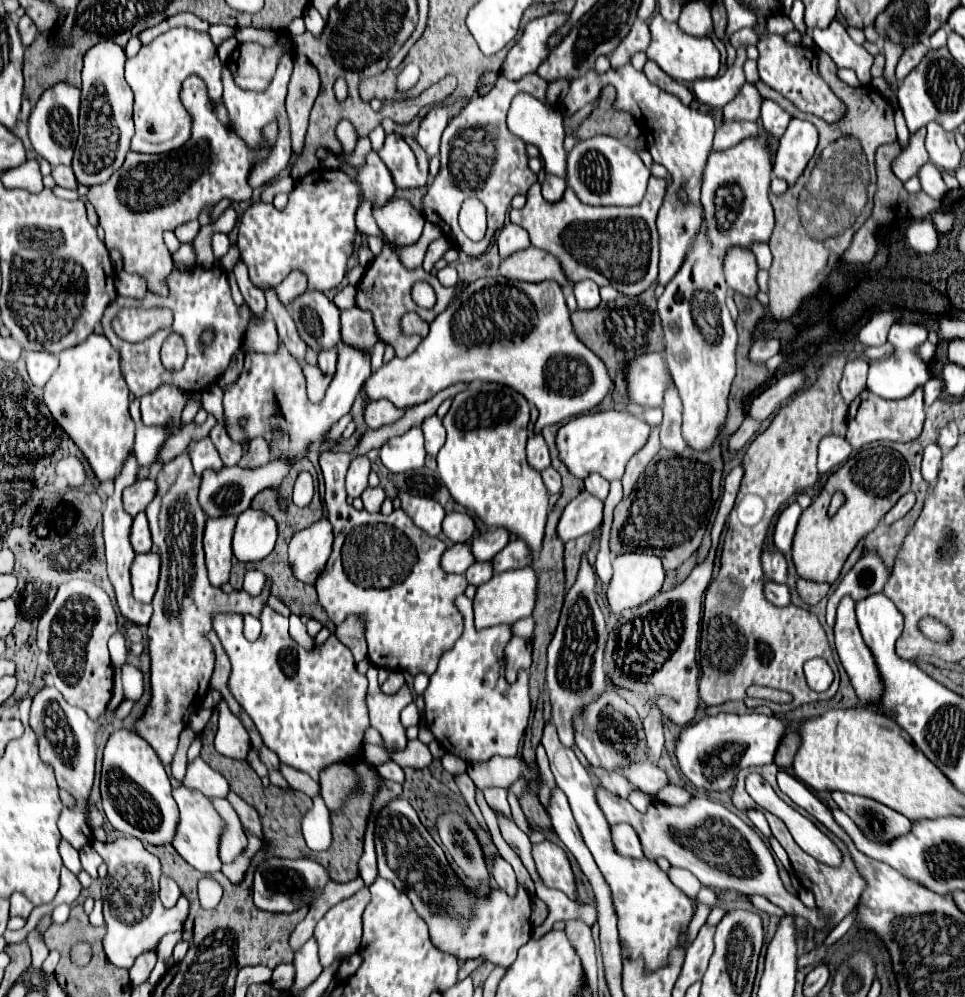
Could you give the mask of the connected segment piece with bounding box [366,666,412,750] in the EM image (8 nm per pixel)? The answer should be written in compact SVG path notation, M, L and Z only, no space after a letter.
M370 666L366 676L368 676L366 706L368 706L372 728L376 728L382 734L390 750L404 750L408 738L406 738L406 728L402 728L400 722L400 712L404 706L412 702L412 694L408 686L400 688L394 696L386 696L378 686L378 668Z

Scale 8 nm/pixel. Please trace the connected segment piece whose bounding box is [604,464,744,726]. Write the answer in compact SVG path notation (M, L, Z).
M740 464L732 468L732 472L724 478L724 496L722 496L718 516L712 528L712 550L710 550L708 560L696 566L678 588L670 592L660 592L656 598L652 598L650 602L638 608L624 610L606 642L604 662L606 662L606 674L610 676L610 680L634 692L646 692L650 698L654 698L654 702L658 702L666 718L670 718L678 726L688 726L690 722L694 722L696 712L700 710L700 694L698 694L700 666L696 660L696 652L698 652L698 634L700 634L702 596L704 596L706 586L710 584L714 552L716 552L724 522L734 506L734 500L736 500L736 494L744 476L742 472L744 468Z

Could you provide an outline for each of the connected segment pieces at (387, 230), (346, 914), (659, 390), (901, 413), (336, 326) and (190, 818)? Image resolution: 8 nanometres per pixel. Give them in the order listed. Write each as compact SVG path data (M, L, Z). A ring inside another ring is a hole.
M390 198L382 206L372 208L372 216L384 238L398 246L410 246L422 236L424 216L404 198Z
M362 888L348 900L330 908L314 928L314 938L320 948L320 962L324 968L332 966L336 958L346 960L360 950L362 912L370 902L370 890Z
M642 354L628 362L626 370L630 400L644 408L662 406L666 390L674 386L664 358L660 354Z
M922 388L904 400L884 400L870 390L858 394L858 398L850 404L848 412L848 442L854 450L861 450L864 444L876 440L892 440L892 442L912 442L920 436L924 426L924 402Z
M306 290L290 302L290 314L300 338L312 350L334 348L340 342L340 310L318 290Z
M188 786L176 788L174 800L180 808L180 822L178 822L178 830L176 830L176 838L174 838L172 846L190 866L200 870L202 874L212 876L214 872L220 872L222 862L218 856L218 848L220 848L220 838L222 838L222 832L226 828L226 822L216 812L212 800L208 796L204 796L202 792L192 790Z

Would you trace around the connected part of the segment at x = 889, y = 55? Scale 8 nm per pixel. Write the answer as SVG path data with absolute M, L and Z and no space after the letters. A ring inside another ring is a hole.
M884 38L884 56L886 56L884 78L888 78L888 86L892 86L892 90L898 88L898 82L896 82L896 76L894 76L894 68L896 68L896 62L900 60L902 50L906 50L906 46L896 46L896 42L888 42Z

